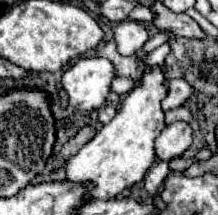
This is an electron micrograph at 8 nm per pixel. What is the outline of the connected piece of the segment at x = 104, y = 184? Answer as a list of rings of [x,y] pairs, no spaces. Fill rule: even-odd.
[[[162,65],[144,67],[140,83],[124,97],[116,117],[104,125],[94,135],[94,139],[88,141],[72,159],[68,159],[66,179],[74,183],[92,181],[94,189],[90,191],[90,199],[112,199],[126,187],[140,183],[156,159],[154,139],[166,127],[164,111],[160,105],[166,93],[168,89]]]

